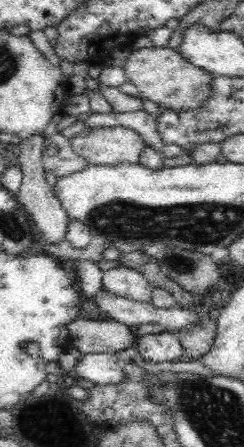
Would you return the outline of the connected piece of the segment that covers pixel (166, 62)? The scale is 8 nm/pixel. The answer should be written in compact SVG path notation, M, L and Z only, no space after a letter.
M168 46L141 47L131 51L124 61L123 69L126 78L140 91L140 97L155 102L158 107L165 106L177 112L199 109L212 93L210 82L213 75L194 66L177 49Z

